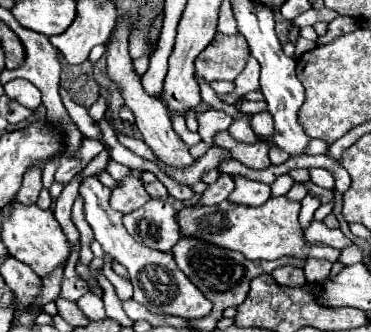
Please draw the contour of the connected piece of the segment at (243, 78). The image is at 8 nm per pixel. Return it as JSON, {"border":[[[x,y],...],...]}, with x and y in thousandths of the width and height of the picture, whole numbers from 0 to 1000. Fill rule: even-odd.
{"border":[[[674,169],[668,193],[663,193],[663,211],[636,235],[636,259],[642,259],[642,265],[636,265],[625,283],[593,289],[593,301],[631,313],[636,295],[658,289],[658,283],[674,277],[674,271],[695,271],[695,265],[701,265],[695,235],[701,235],[701,193],[695,193],[695,181],[685,181],[685,169]]]}

